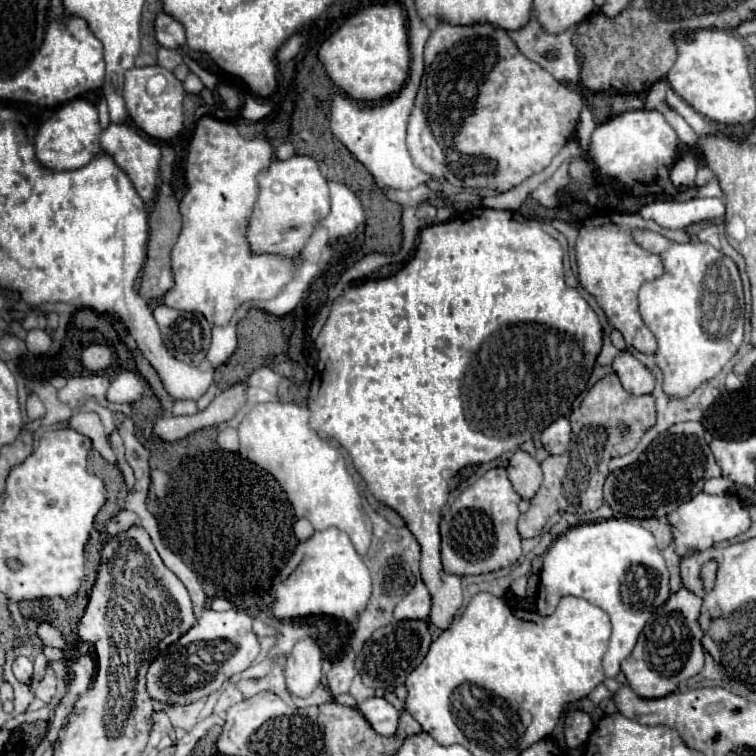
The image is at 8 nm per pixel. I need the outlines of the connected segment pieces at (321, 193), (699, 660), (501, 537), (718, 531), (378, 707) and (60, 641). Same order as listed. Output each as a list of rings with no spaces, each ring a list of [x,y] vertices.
[[[292,156],[290,160],[274,160],[258,174],[258,200],[246,226],[246,240],[254,254],[274,254],[296,260],[308,242],[314,226],[330,212],[328,182],[318,164],[310,156]]]
[[[682,588],[672,594],[670,600],[658,608],[652,618],[646,622],[642,636],[638,638],[632,654],[622,662],[622,672],[626,674],[628,686],[642,698],[664,698],[672,694],[680,682],[696,676],[704,666],[704,650],[702,650],[702,630],[698,624],[702,600]]]
[[[492,468],[468,486],[450,506],[452,520],[440,524],[444,570],[456,576],[468,576],[512,566],[522,554],[516,530],[520,516],[518,502],[520,496],[508,480],[504,468]]]
[[[700,492],[700,494],[696,494],[696,498],[692,498],[692,502],[686,502],[684,506],[678,506],[678,510],[668,514],[666,518],[668,518],[668,524],[672,526],[678,556],[684,556],[688,550],[710,548],[720,540],[736,538],[738,534],[746,532],[752,524],[748,508],[734,494],[710,496],[710,494]]]
[[[368,698],[358,708],[378,734],[382,736],[396,734],[400,712],[392,704],[388,704],[384,698]]]
[[[46,622],[38,626],[36,634],[38,634],[38,638],[42,640],[44,646],[52,646],[52,648],[60,648],[60,650],[66,646],[66,640],[64,640],[64,636],[60,634],[60,630],[56,630],[54,626],[50,626],[50,624],[46,624]]]

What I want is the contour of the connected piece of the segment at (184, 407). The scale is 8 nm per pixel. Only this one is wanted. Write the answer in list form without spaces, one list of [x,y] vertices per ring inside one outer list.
[[[174,400],[174,410],[172,414],[194,414],[196,412],[196,402],[194,400]]]

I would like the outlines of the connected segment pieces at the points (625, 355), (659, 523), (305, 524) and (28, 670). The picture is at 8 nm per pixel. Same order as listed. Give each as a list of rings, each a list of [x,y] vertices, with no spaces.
[[[622,352],[612,362],[612,370],[620,378],[626,392],[640,396],[654,390],[654,378],[646,366],[642,366],[630,352]]]
[[[646,518],[646,520],[642,520],[642,526],[648,528],[648,530],[652,530],[652,534],[656,536],[656,542],[658,542],[660,550],[664,550],[672,542],[672,534],[668,536],[668,524],[664,520]]]
[[[298,518],[298,520],[296,520],[296,524],[294,524],[294,534],[296,534],[298,540],[308,540],[308,538],[312,536],[312,532],[314,532],[314,528],[312,528],[312,524],[310,524],[306,518]]]
[[[16,656],[14,664],[12,664],[14,676],[22,682],[22,684],[30,684],[30,676],[32,676],[32,660],[28,660],[26,656]]]

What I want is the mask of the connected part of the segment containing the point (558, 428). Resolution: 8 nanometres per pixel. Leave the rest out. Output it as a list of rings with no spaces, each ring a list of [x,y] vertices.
[[[558,418],[542,432],[542,444],[550,454],[564,454],[570,446],[570,422],[568,418]]]

